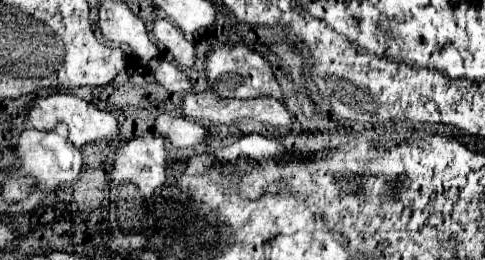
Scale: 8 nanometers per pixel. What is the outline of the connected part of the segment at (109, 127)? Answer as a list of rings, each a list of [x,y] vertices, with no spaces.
[[[56,92],[50,96],[36,98],[34,106],[28,112],[28,118],[36,130],[52,130],[56,122],[66,122],[70,128],[70,140],[76,146],[82,146],[84,142],[92,142],[92,140],[102,140],[102,138],[112,140],[118,136],[118,124],[110,112],[104,112],[104,110],[92,106],[90,102],[86,102],[78,96],[72,96],[72,94]]]

